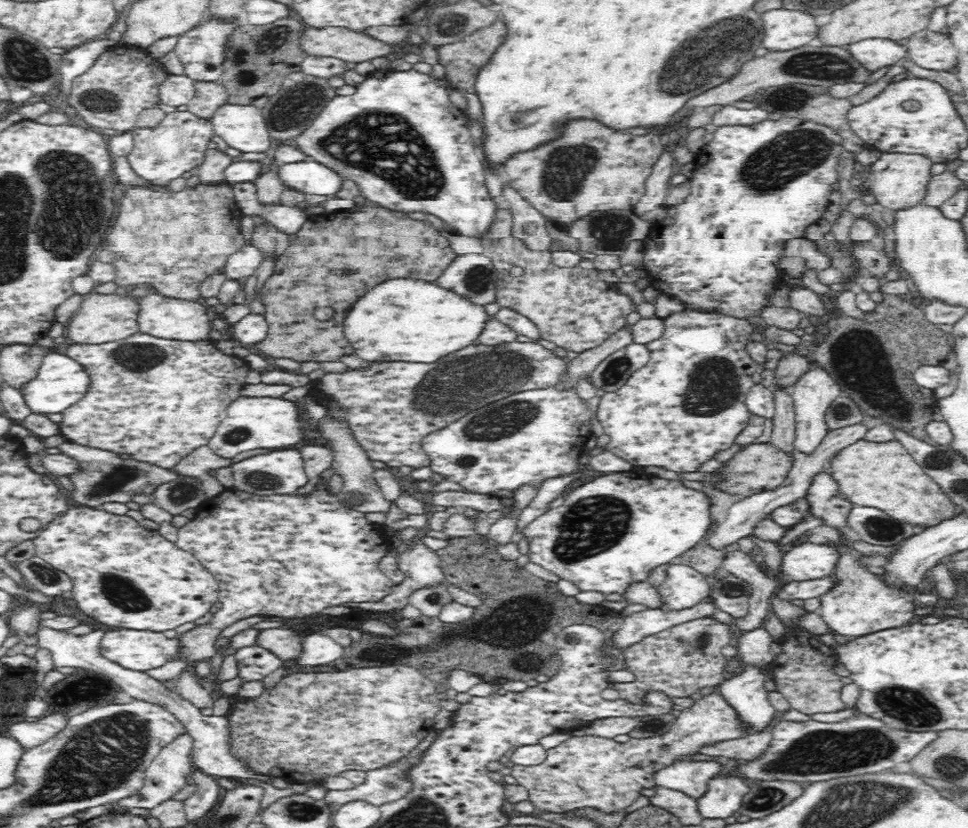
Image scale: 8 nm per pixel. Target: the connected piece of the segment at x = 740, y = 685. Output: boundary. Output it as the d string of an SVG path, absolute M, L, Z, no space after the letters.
M744 663L739 668L739 671L730 673L718 685L718 690L720 690L722 696L738 711L738 715L740 715L742 721L750 725L750 731L767 730L766 728L770 726L771 720L776 712L775 708L767 699L767 691L764 687L765 668L768 668L768 666Z

